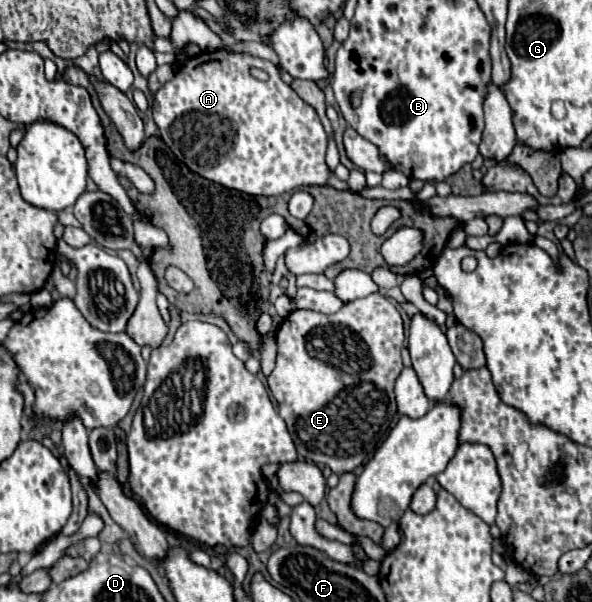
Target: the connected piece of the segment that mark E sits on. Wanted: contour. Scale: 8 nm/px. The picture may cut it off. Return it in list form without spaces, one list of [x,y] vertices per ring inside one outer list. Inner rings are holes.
[[[380,293],[350,301],[334,315],[296,309],[276,329],[276,343],[278,357],[274,371],[268,375],[268,387],[278,401],[278,415],[284,419],[298,455],[328,465],[336,475],[364,465],[386,439],[396,413],[394,381],[404,367],[400,359],[404,325],[398,309]]]

